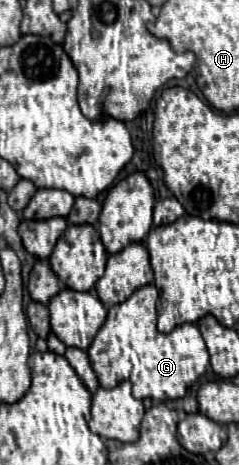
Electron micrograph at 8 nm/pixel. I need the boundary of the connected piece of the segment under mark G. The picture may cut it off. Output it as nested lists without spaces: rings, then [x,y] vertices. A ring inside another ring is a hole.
[[[145,285],[127,301],[109,309],[105,325],[87,349],[91,367],[97,373],[101,387],[111,389],[121,381],[131,381],[135,399],[153,399],[163,403],[167,399],[185,397],[185,393],[207,371],[209,353],[197,325],[185,323],[167,335],[157,331],[155,303],[158,296],[153,285]]]

